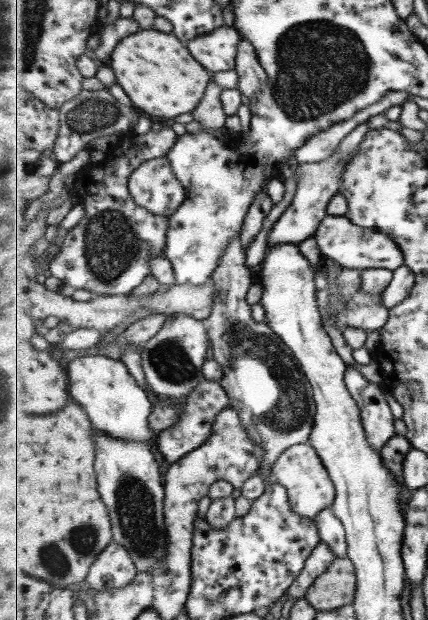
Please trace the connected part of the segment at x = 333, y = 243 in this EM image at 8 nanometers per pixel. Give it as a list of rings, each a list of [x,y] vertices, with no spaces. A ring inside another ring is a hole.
[[[326,216],[315,234],[324,256],[332,258],[343,267],[350,269],[389,269],[392,272],[405,264],[404,252],[387,234],[379,230],[360,227],[346,216]]]

